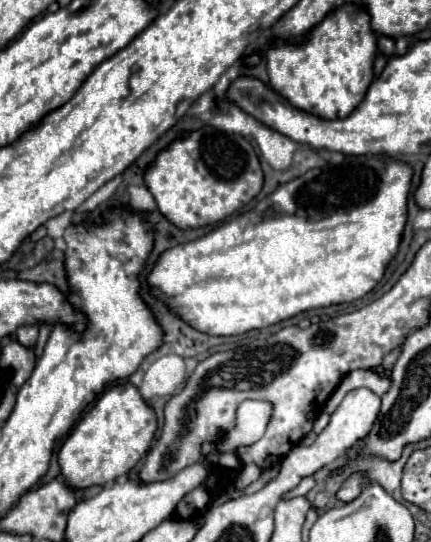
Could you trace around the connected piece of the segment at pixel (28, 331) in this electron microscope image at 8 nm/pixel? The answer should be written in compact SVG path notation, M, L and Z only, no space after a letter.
M36 324L20 326L20 328L16 330L16 340L18 340L22 346L34 346L34 344L36 344L36 338L38 338L38 326L36 326Z

